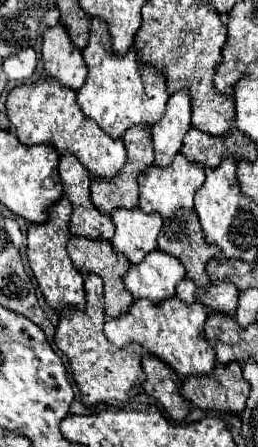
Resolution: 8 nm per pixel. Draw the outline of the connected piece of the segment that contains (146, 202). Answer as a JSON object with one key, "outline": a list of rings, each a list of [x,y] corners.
{"outline":[[[179,154],[169,168],[151,166],[141,174],[141,178],[139,178],[139,208],[147,214],[157,212],[163,218],[171,218],[181,208],[193,208],[193,198],[195,198],[197,190],[203,186],[203,182],[205,182],[205,168],[185,160],[185,156]]]}

